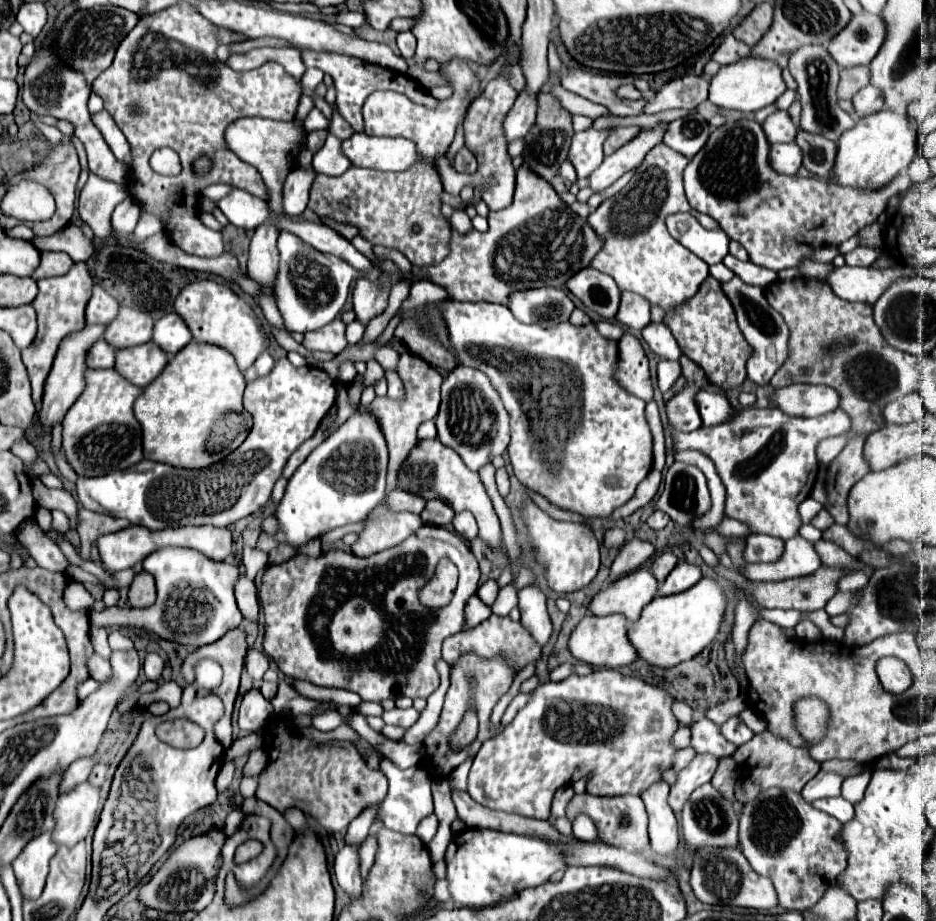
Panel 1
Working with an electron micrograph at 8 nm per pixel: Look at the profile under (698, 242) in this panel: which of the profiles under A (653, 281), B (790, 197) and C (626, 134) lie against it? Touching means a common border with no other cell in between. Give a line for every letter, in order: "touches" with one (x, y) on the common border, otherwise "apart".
A: touches (680, 242)
B: touches (725, 233)
C: apart

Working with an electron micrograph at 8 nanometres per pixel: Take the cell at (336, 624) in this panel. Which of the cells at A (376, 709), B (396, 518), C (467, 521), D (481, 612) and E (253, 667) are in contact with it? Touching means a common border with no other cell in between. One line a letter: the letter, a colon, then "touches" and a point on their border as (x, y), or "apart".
A: touches (372, 700)
B: touches (384, 549)
C: touches (461, 536)
D: touches (464, 608)
E: touches (267, 656)

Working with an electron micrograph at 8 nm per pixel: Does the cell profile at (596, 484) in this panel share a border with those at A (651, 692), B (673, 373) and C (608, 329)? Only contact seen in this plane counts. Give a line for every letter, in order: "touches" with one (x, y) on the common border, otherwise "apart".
A: apart
B: apart
C: touches (603, 335)

